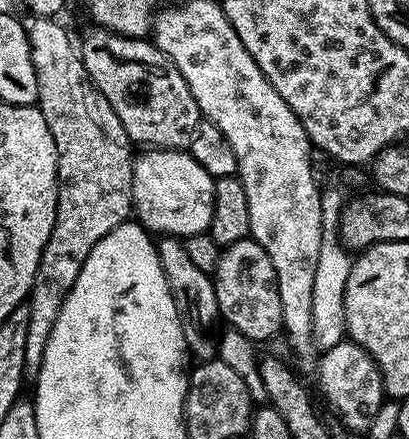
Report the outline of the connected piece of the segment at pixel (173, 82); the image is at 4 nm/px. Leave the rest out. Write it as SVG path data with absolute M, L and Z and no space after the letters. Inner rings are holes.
M91 29L81 39L87 76L117 113L132 144L147 143L151 149L187 149L191 134L201 121L199 106L181 73L165 53L147 39L130 39L111 31Z

